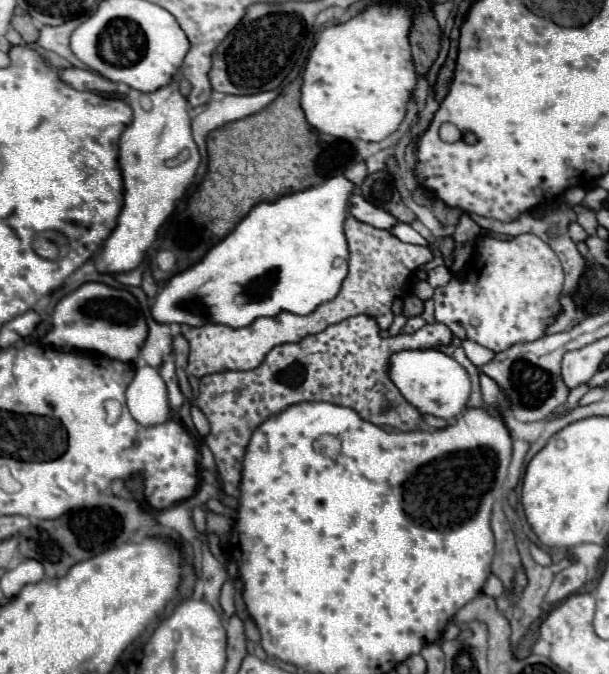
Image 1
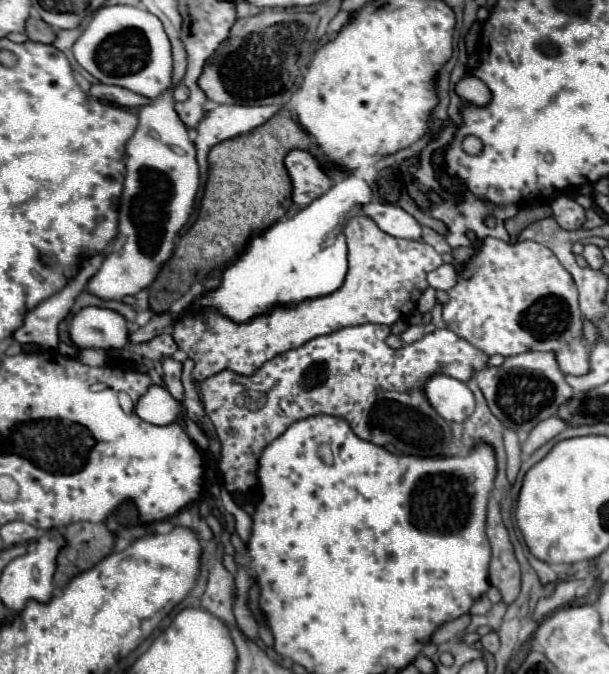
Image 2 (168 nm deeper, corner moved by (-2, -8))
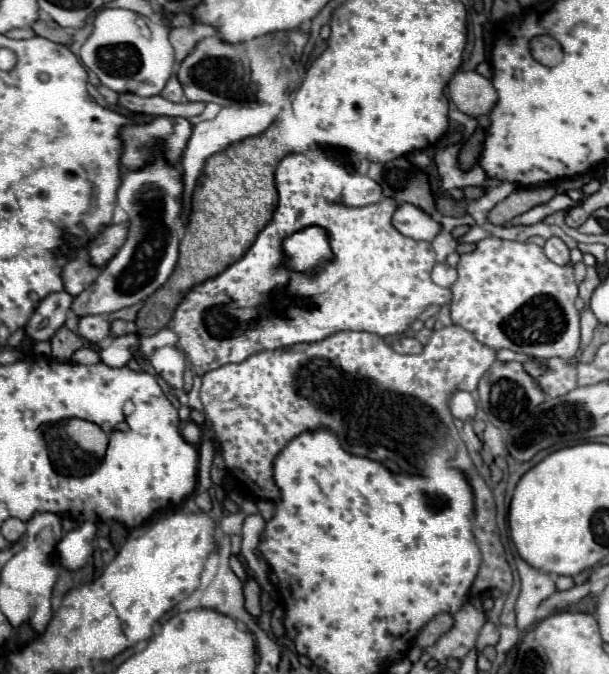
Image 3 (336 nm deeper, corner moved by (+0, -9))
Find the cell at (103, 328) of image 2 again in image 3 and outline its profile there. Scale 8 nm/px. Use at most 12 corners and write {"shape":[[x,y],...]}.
{"shape":[[86,315],[78,321],[78,335],[90,343],[110,337],[104,315]]}

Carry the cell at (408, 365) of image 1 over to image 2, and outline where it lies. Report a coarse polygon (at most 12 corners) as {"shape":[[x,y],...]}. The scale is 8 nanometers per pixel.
{"shape":[[436,374],[424,392],[448,422],[474,412],[474,394],[456,378]]}

